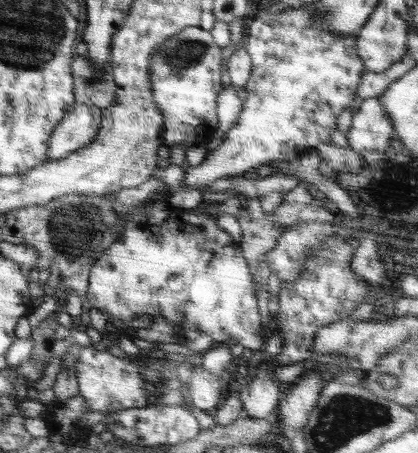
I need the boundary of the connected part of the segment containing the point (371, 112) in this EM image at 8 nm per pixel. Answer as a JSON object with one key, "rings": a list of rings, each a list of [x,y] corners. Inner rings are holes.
{"rings":[[[367,98],[354,111],[346,137],[350,150],[361,154],[365,150],[386,151],[392,139],[397,138],[397,131],[379,98]]]}

